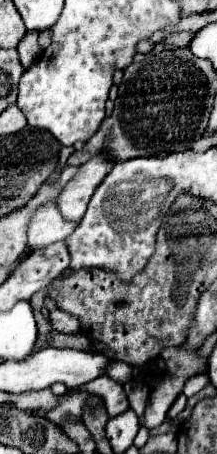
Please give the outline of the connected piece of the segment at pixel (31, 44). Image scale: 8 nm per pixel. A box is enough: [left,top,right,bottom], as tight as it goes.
[17,33,41,69]

